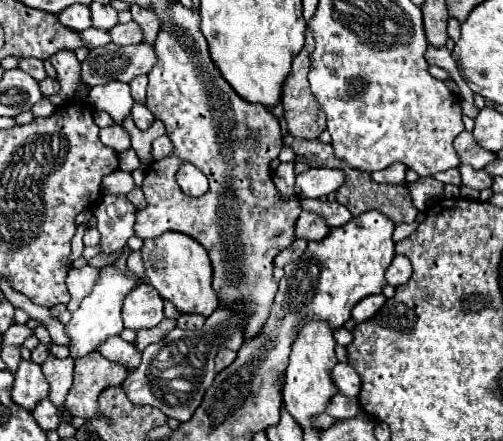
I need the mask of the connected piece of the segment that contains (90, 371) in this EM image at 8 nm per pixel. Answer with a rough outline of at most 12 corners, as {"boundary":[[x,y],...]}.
{"boundary":[[97,352],[77,358],[65,406],[103,418],[99,394],[121,386],[127,366]]}

